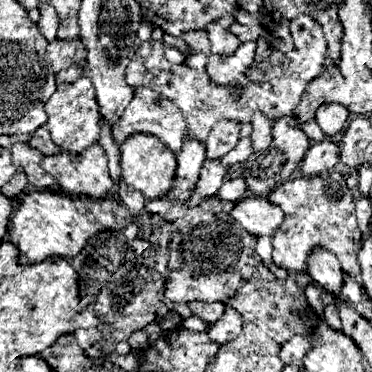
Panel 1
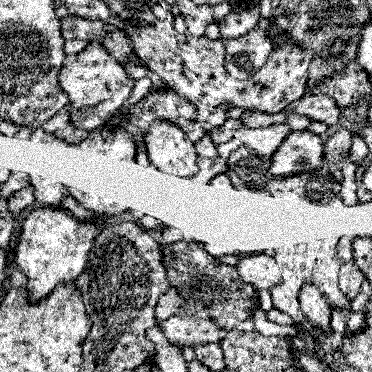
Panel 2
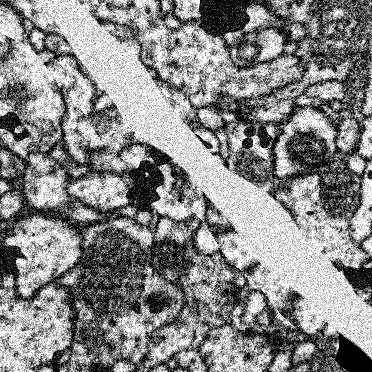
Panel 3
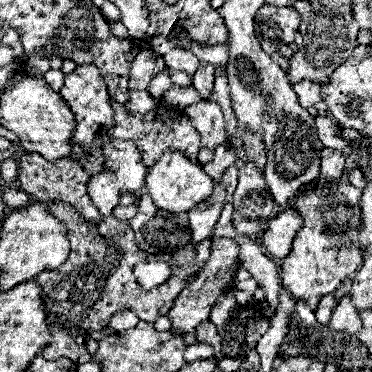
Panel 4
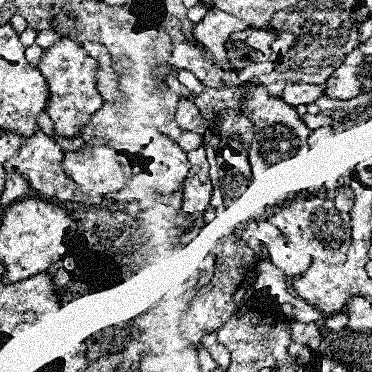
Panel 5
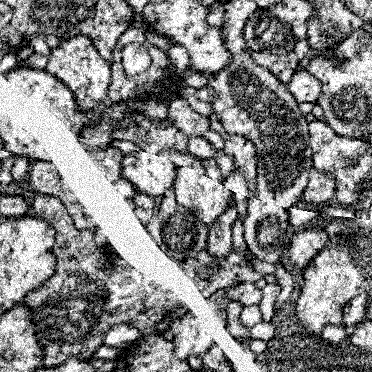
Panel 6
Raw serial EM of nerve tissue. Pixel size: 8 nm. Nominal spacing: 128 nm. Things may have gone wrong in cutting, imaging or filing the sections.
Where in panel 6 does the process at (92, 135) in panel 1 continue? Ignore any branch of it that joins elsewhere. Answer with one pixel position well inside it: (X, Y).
(77, 63)

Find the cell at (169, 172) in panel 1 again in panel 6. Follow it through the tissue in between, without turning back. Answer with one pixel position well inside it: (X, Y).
(206, 187)

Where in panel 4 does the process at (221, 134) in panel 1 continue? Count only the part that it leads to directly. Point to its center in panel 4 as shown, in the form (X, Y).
(210, 121)

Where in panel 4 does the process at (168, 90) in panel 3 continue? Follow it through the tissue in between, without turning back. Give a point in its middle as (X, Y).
(152, 133)

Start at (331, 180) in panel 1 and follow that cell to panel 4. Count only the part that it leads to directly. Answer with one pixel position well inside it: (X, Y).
(327, 248)

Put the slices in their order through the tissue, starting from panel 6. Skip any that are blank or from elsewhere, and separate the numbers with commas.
6, 4, 5, 3, 2, 1

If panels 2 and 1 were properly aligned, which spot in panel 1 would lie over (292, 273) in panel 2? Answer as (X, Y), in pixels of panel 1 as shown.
(309, 247)

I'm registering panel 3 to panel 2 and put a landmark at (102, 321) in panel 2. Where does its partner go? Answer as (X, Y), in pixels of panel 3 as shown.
(98, 312)

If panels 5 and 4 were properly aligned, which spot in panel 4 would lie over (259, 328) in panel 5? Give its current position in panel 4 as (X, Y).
(253, 313)

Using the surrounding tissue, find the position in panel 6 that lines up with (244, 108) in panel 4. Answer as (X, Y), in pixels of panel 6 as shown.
(236, 107)

